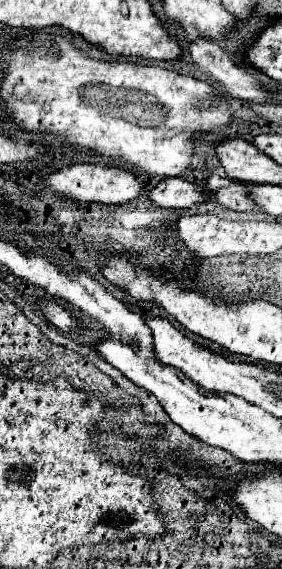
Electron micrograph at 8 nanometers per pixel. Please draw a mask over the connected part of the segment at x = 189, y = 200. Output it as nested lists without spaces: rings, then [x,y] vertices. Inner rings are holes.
[[[164,178],[150,192],[148,198],[152,204],[162,208],[192,208],[198,202],[208,200],[202,192],[202,186],[186,182],[182,178]]]

